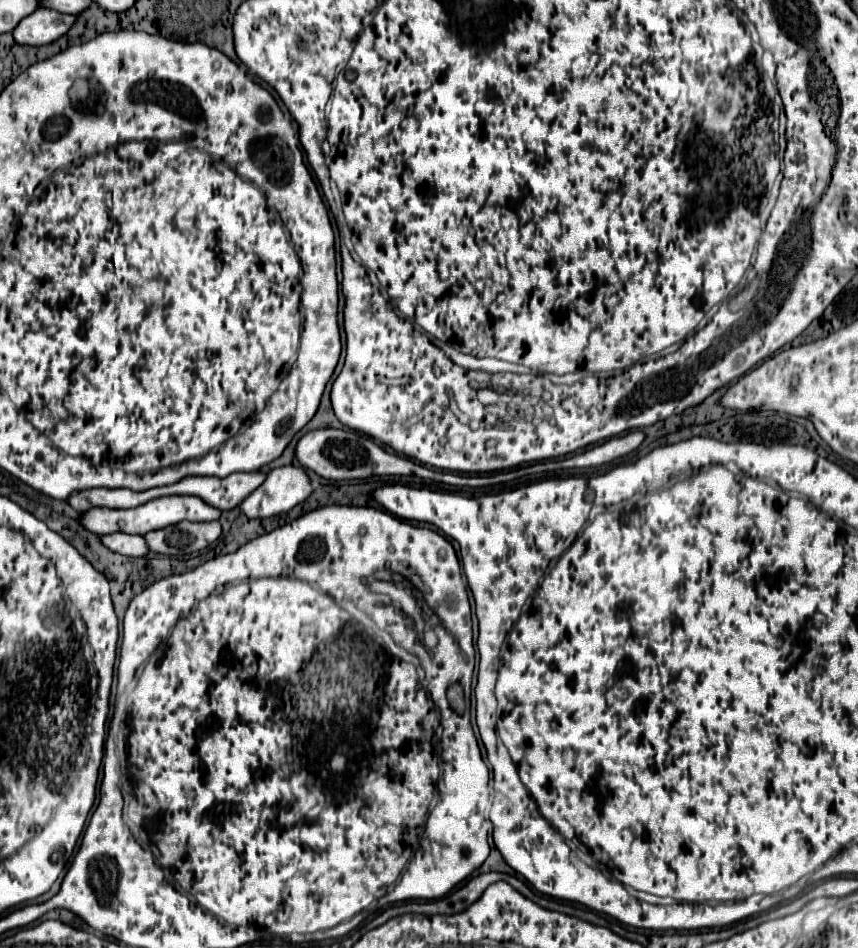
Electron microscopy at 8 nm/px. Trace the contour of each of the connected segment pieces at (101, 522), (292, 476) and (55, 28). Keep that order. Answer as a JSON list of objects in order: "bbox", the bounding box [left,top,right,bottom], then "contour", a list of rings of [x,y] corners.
[{"bbox":[81,496,221,536],"contour":[[[165,496],[165,498],[157,498],[157,500],[151,500],[151,502],[143,504],[143,506],[129,508],[129,510],[93,508],[93,510],[89,510],[89,512],[85,512],[81,516],[81,524],[89,532],[93,532],[97,536],[105,536],[105,534],[113,534],[113,532],[145,536],[151,530],[161,530],[165,526],[173,526],[173,524],[179,524],[183,520],[189,520],[189,522],[209,522],[209,520],[219,520],[219,516],[221,516],[221,510],[205,504],[197,496]]]},{"bbox":[241,466,313,518],"contour":[[[281,466],[267,474],[267,480],[241,502],[247,518],[271,518],[289,512],[313,492],[309,476],[301,466]]]},{"bbox":[13,8,77,46],"contour":[[[39,8],[19,22],[19,26],[13,30],[13,36],[17,44],[43,46],[61,38],[75,20],[77,16],[73,14],[61,14],[51,8]]]}]

